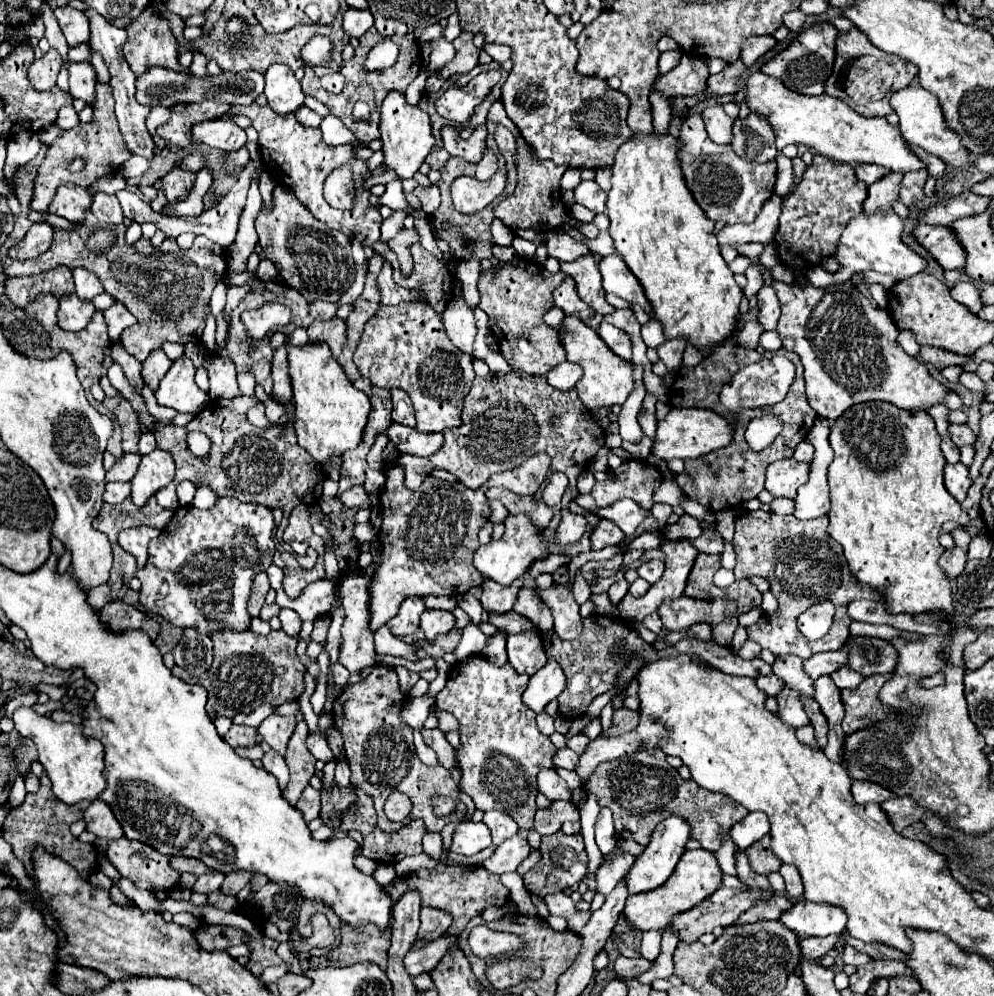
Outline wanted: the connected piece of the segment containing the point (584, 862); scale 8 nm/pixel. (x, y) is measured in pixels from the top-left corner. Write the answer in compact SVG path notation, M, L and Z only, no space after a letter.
M556 831L552 835L542 837L542 859L524 875L524 885L530 893L538 897L546 897L548 893L564 891L572 885L576 885L588 871L588 853L584 847L584 839L580 833L566 835L562 831Z

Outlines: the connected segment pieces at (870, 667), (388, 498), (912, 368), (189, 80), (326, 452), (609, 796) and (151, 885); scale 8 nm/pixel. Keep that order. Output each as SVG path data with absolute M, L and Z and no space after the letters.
M852 637L848 641L848 667L870 677L874 673L892 673L898 665L898 651L890 641L876 637Z
M392 467L386 485L380 491L380 543L384 551L382 565L370 585L372 625L374 631L388 623L408 597L426 595L464 595L470 587L482 585L482 575L472 565L474 549L478 549L478 531L490 519L484 489L468 489L460 481L446 483L426 477L420 489L412 491L404 485L404 469Z
M850 281L836 283L826 289L816 289L810 283L806 287L774 283L774 289L780 299L782 315L776 331L788 351L794 351L802 365L806 377L806 395L810 407L826 419L838 419L846 409L864 401L888 401L902 409L928 409L934 405L942 405L944 397L950 389L932 377L928 367L910 357L896 343L896 327L886 309L878 309L866 295L862 295Z
M150 67L142 77L138 77L138 85L136 85L136 97L138 103L142 105L162 105L162 107L170 107L174 103L196 103L202 99L214 99L218 97L220 101L230 101L230 105L250 105L260 93L264 91L264 75L258 71L244 71L244 73L230 73L224 71L218 77L196 77L192 73L174 73L170 69L162 69L162 67Z
M288 343L290 377L296 403L296 435L298 445L304 447L320 465L328 465L334 457L342 457L346 449L356 449L362 441L370 401L364 391L358 391L346 377L344 369L332 359L324 345L294 347Z
M642 749L630 757L606 761L590 775L586 789L598 797L602 807L608 805L612 809L616 835L622 839L634 839L646 847L656 825L678 815L692 827L692 839L700 841L708 851L718 851L734 821L742 819L748 811L726 795L702 789L694 779L682 779L678 771L668 765L666 757L662 749Z
M114 839L108 845L108 857L138 889L170 891L178 887L180 873L170 865L170 855L162 855L154 847L134 839Z

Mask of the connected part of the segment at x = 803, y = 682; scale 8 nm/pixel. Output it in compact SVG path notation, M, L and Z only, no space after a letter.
M796 655L780 657L772 665L774 675L778 675L788 687L800 691L804 697L814 697L814 679L804 671L804 661Z

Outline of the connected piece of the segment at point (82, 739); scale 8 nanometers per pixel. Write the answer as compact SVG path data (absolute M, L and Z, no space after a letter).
M30 707L16 709L12 721L16 723L16 731L34 741L38 749L38 759L52 781L54 795L66 805L74 805L80 801L94 801L106 789L106 763L104 763L104 747L98 739L84 735L82 723L54 723L50 717L36 715Z

